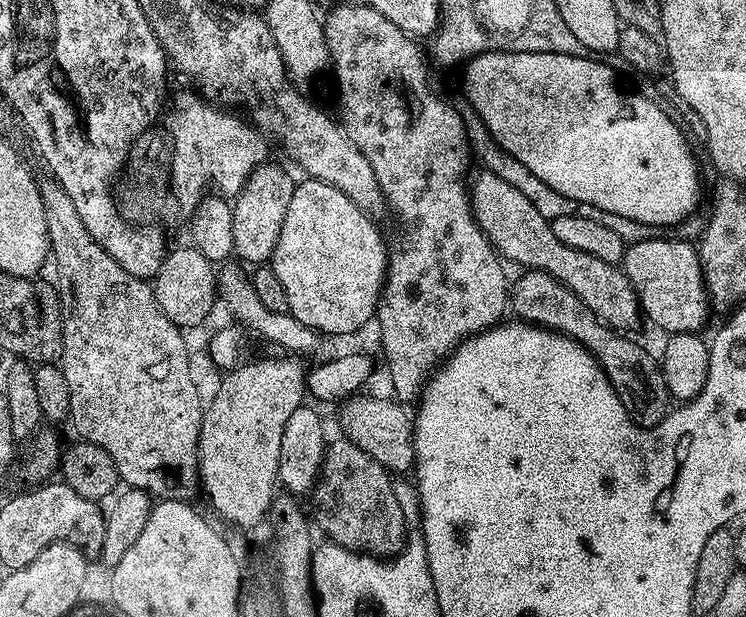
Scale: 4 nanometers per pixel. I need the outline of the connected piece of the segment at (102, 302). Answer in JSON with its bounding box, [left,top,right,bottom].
[39,178,205,501]

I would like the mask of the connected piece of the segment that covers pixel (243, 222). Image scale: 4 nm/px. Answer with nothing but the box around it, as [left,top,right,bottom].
[232,163,297,266]

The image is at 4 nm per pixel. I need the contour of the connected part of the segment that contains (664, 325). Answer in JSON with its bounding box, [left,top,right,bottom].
[622,240,710,334]

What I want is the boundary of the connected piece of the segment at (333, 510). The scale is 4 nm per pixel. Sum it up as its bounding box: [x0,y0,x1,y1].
[310,438,410,558]

